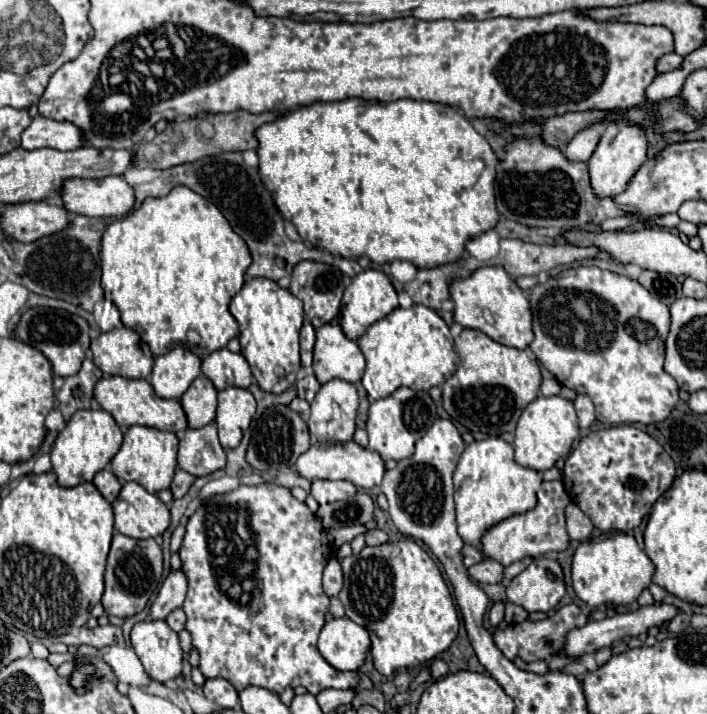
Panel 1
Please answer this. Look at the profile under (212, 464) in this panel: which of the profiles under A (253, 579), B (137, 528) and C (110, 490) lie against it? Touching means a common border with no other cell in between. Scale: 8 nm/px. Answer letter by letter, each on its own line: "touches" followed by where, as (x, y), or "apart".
A: apart
B: apart
C: apart

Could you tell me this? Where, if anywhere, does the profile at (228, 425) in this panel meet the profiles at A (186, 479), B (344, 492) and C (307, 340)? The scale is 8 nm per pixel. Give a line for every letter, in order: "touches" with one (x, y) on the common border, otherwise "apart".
A: apart
B: apart
C: apart

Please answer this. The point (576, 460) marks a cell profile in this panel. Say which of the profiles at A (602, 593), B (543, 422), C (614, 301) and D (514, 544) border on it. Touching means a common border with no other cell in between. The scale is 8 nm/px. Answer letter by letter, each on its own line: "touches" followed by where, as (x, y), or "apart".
A: touches (617, 531)
B: touches (573, 446)
C: touches (621, 424)
D: touches (565, 490)

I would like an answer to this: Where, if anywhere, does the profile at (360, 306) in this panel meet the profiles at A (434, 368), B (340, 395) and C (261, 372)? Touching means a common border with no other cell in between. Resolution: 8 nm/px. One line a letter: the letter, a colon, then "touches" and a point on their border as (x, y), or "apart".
A: touches (376, 321)
B: apart
C: apart

